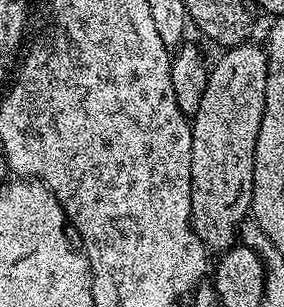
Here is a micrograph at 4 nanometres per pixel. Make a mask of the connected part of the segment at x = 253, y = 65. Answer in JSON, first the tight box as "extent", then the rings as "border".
{"extent":[191,43,268,251],"border":[[[247,43],[242,46],[227,48],[217,63],[214,63],[209,70],[205,96],[198,107],[198,113],[192,116],[192,141],[191,141],[191,223],[196,235],[205,243],[205,246],[217,251],[230,247],[237,238],[240,223],[247,218],[252,205],[253,195],[253,163],[254,149],[257,148],[258,129],[261,128],[262,113],[265,111],[266,77],[268,76],[268,55],[267,52],[255,43]]]}

